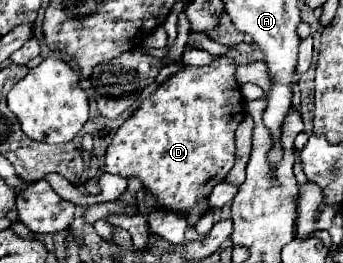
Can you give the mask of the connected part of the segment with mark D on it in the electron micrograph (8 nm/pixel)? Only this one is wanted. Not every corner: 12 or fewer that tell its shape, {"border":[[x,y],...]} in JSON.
{"border":[[235,64],[183,66],[119,128],[105,170],[187,214],[225,180]]}

